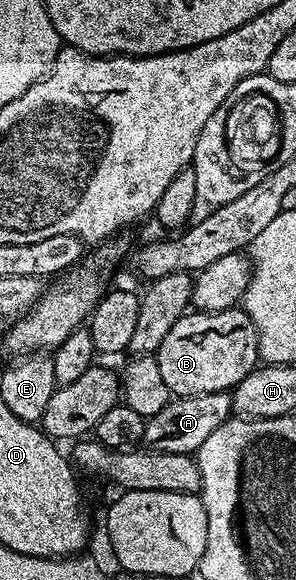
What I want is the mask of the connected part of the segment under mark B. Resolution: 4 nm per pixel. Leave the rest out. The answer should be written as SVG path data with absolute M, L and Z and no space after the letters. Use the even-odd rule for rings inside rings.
M242 308L210 312L209 314L203 312L183 314L178 320L178 324L174 324L174 328L170 328L170 333L167 334L166 340L162 340L155 355L166 388L172 395L181 398L206 392L231 391L251 370L256 369L260 357L256 329L250 316Z

